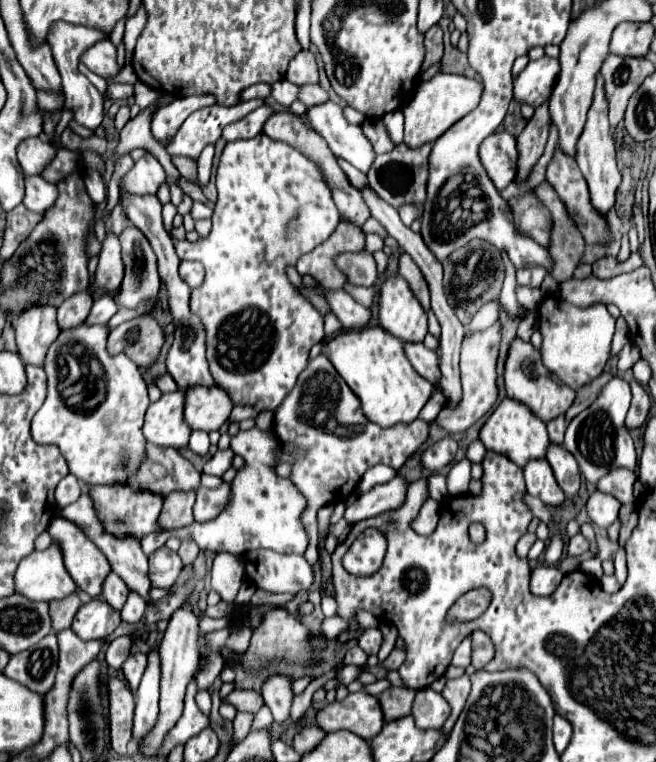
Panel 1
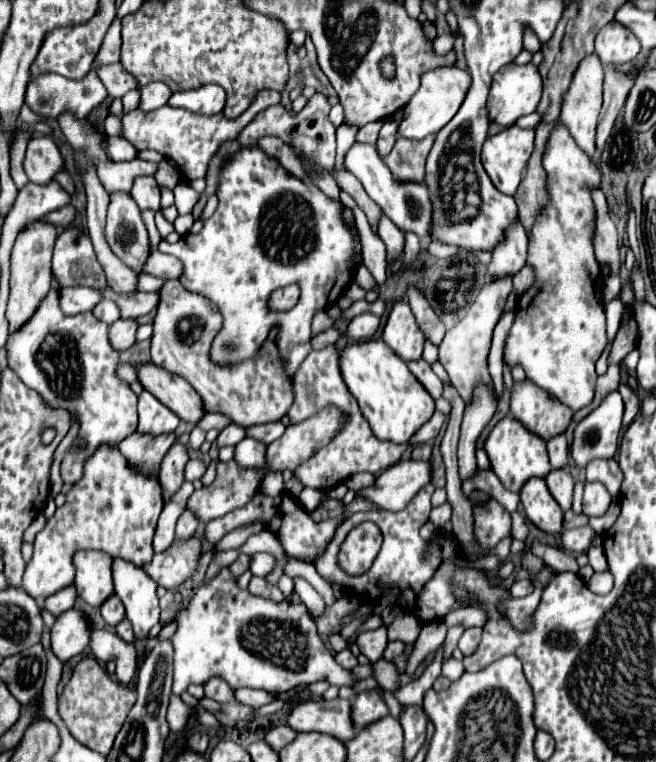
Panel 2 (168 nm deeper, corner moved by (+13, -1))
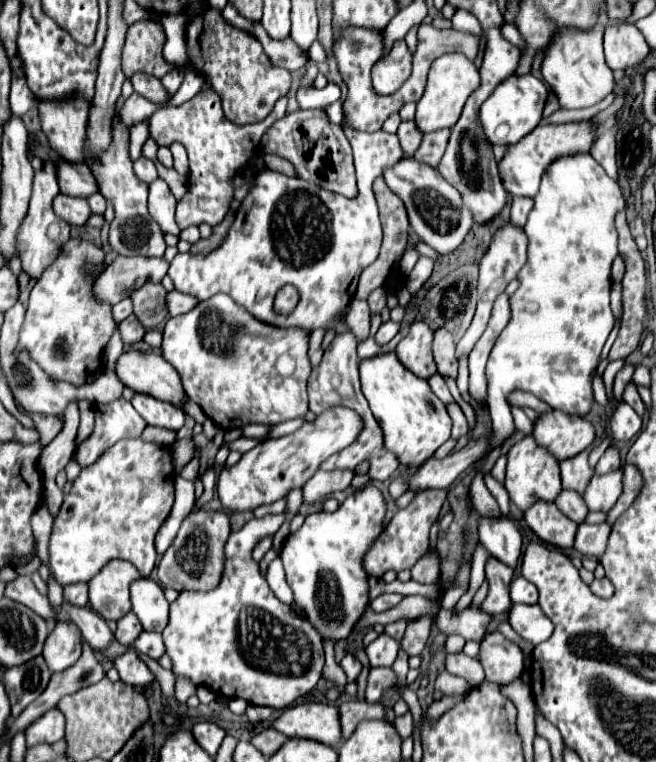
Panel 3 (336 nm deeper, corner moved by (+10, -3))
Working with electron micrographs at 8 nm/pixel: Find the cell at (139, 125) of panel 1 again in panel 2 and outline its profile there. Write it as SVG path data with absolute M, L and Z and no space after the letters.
M150 83L150 85L142 87L140 91L142 91L142 99L140 99L138 109L146 111L146 113L154 111L154 109L158 109L162 105L166 105L168 99L170 99L170 95L172 95L170 89L164 83Z

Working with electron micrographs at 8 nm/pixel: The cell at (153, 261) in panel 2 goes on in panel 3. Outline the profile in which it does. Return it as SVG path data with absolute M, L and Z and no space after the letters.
M119 255L97 279L95 283L95 295L99 301L105 303L119 303L125 299L135 283L141 287L145 281L161 283L161 279L167 275L169 263L161 259L151 257L123 257Z

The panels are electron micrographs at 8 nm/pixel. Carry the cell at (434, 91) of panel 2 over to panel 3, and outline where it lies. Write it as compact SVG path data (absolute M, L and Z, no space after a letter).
M445 53L441 57L437 57L429 69L429 79L427 79L427 87L425 93L421 97L421 101L417 103L417 115L415 115L415 123L423 133L431 133L437 129L445 129L445 127L453 127L461 115L461 109L465 105L465 101L469 99L469 95L481 85L479 79L479 69L475 67L475 63L471 59L467 59L461 53Z

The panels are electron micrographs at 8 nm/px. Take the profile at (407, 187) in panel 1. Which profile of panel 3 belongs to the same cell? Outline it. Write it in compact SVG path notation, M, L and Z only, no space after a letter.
M439 129L439 131L427 133L427 135L423 137L421 147L419 147L417 153L413 155L413 159L421 161L421 163L427 163L427 165L431 165L431 167L437 167L437 163L441 161L443 153L445 153L449 135L451 135L451 129Z

